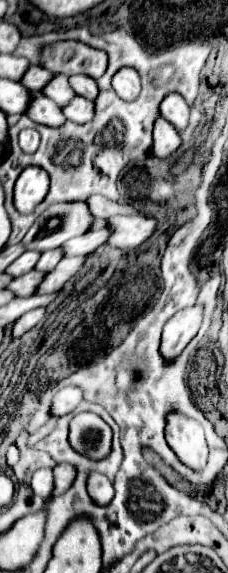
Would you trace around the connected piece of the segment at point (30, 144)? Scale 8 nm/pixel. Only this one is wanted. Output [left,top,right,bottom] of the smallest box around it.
[19,128,39,152]

